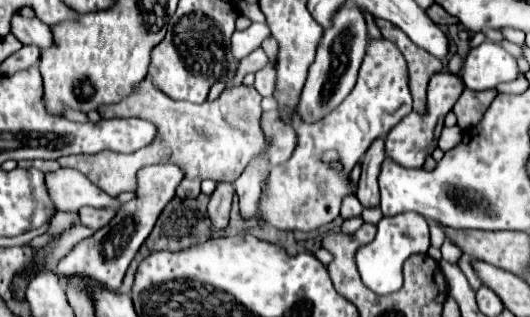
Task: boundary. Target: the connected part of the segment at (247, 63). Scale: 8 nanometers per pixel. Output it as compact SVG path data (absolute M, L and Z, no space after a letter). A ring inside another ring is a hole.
M263 48L253 50L249 56L245 56L245 58L239 62L237 74L235 74L235 78L231 80L231 84L233 84L233 86L241 84L241 80L243 80L245 74L249 74L249 72L257 72L257 70L261 70L265 64L267 64L267 54L265 54L265 50L263 50Z

